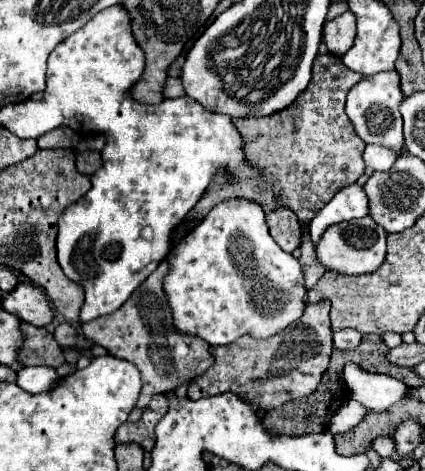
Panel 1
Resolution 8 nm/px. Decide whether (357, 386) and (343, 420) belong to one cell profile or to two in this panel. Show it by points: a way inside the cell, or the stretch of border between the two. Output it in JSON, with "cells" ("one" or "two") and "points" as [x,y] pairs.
{"cells":"two","points":[[347,399],[353,399],[353,401],[358,401],[358,403],[361,403],[361,405],[367,407],[367,410]]}

